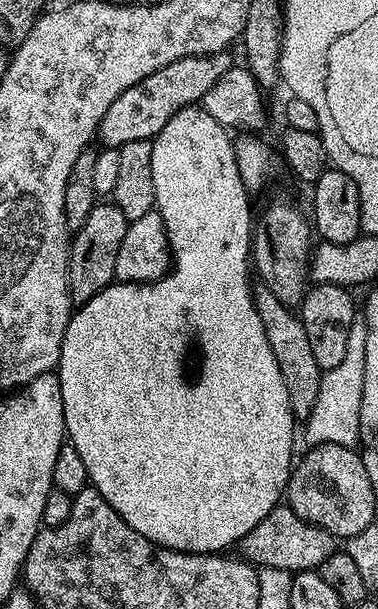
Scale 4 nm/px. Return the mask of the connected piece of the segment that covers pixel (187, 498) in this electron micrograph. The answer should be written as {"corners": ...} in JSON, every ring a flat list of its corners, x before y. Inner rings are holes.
{"corners":[[202,105,186,106,181,108,181,112,177,112,167,124,165,128,161,128,161,132,151,142,153,148,153,192,155,193,155,209,163,218,163,229,167,232,167,244,171,247,171,268,158,278,156,282,121,282,116,281,110,286,106,286,101,292,97,292,97,296,93,296,93,300,82,303,72,313,69,324,65,328,65,336,63,343,59,349,59,365,57,373,59,375,59,383,61,384,61,400,63,401,63,419,67,425,66,437,69,439,70,445,77,448,77,453,81,455,81,460,85,464,85,472,89,479,90,485,96,490,102,498,119,513,121,520,125,520,125,524,129,524,129,528,133,528,137,532,141,532,141,536,145,536,149,541,155,542,158,546,167,546,170,550,185,550,189,554,218,554,226,551,226,546,242,543,243,537,247,535,253,528,257,528,257,524,261,524,261,520,265,520,265,516,269,516,269,512,273,512,275,506,280,505,281,499,284,497,287,481,291,478,293,469,293,457,291,458,291,449,295,446,295,434,297,438,297,419,291,413,291,401,289,400,289,392,285,388,285,380,281,380,281,368,277,368,277,360,273,356,273,348,269,348,269,339,265,336,265,324,261,320,261,316,255,307,255,296,253,293,253,285,251,286,251,278,253,282,253,266,251,256,251,235,253,233,253,214,251,218,251,202,247,185,243,182,241,172,237,168,237,160,235,159,235,143,229,130,217,120,209,116,207,111,203,110]]}

